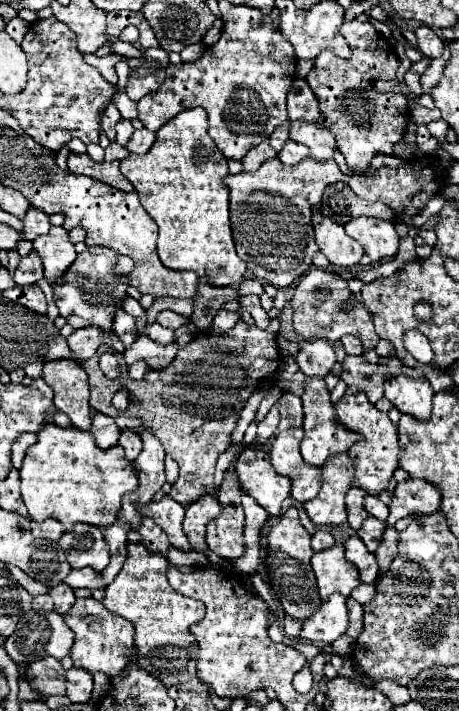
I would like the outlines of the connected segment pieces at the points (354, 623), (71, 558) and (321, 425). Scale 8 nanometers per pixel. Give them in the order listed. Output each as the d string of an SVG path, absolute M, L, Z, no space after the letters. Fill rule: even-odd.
M351 597L347 599L347 607L349 607L349 629L347 629L347 635L357 639L359 633L363 631L363 607Z
M77 523L73 531L63 533L57 543L65 551L67 561L73 569L83 569L89 565L95 571L103 571L109 563L109 553L103 533L97 529L91 531L91 525L87 523Z
M305 377L305 393L301 399L305 413L305 423L303 423L305 437L301 441L301 455L309 465L323 465L329 455L347 451L355 441L359 441L359 433L345 429L345 425L339 425L339 421L335 421L335 407L329 399L329 391L321 377Z

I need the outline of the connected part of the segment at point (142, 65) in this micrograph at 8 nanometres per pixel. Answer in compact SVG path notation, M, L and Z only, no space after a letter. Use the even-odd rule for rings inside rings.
M161 47L145 49L141 59L129 59L129 65L131 73L127 79L125 93L129 95L129 99L139 101L143 95L159 89L159 85L165 79L169 57Z

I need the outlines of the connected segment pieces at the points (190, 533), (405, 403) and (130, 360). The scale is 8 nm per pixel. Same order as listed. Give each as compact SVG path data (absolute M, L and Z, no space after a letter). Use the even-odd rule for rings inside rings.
M203 495L199 501L189 505L185 509L183 519L183 531L191 539L193 551L203 551L207 547L205 543L205 527L211 519L215 519L219 513L219 503L211 495Z
M397 353L387 357L387 369L391 371L391 377L385 381L385 397L401 413L409 413L417 419L429 419L431 397L435 393L431 383L425 377L407 377L403 373L407 365L403 365L403 359Z
M143 335L130 348L126 349L123 356L128 367L139 360L144 360L149 367L159 370L171 363L177 351L178 345L176 342L163 347Z

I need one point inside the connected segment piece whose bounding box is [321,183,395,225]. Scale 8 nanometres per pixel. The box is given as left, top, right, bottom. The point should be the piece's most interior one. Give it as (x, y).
(339, 203)

